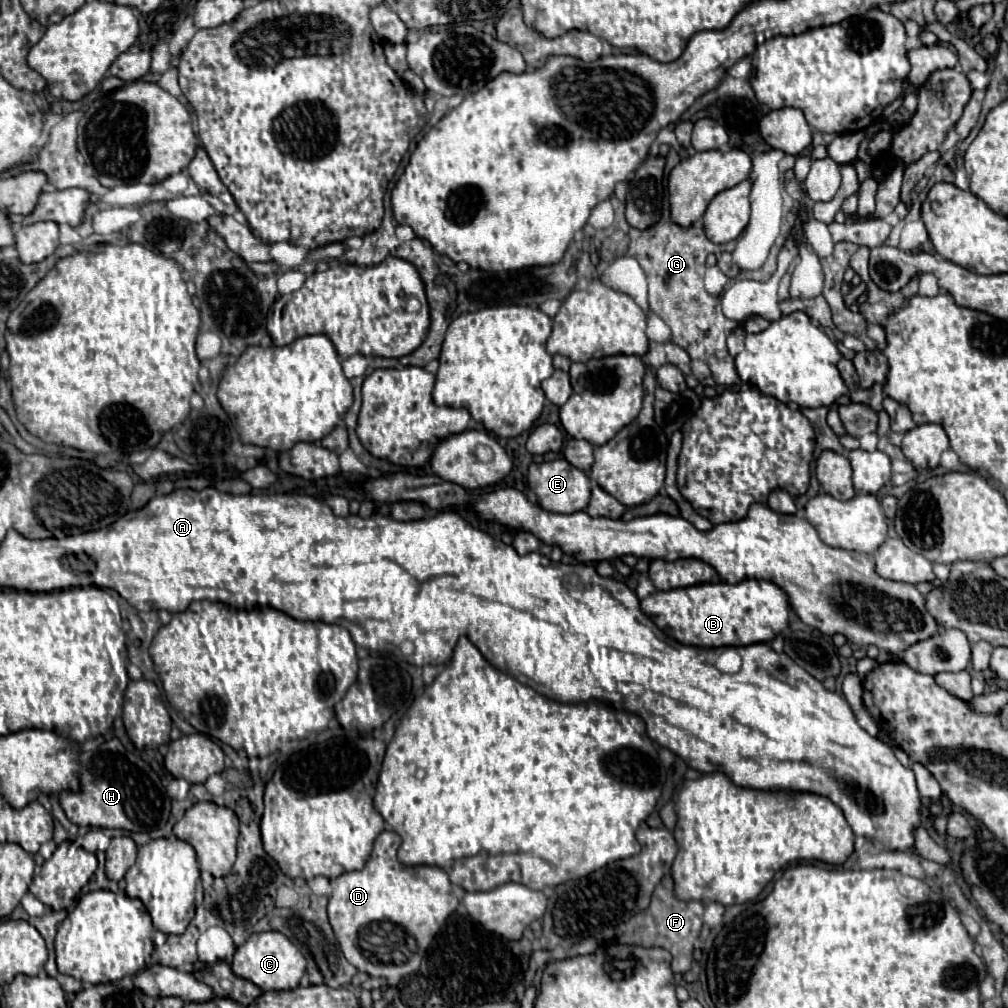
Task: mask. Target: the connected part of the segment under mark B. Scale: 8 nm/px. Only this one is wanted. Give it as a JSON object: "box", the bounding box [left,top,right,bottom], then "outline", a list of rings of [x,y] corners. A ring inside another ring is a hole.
{"box":[641,580,789,648],"outline":[[[743,580],[737,584],[697,584],[689,588],[675,588],[655,592],[641,600],[641,610],[681,644],[701,648],[721,646],[749,646],[753,642],[771,642],[789,626],[789,600],[787,594],[773,582]]]}

